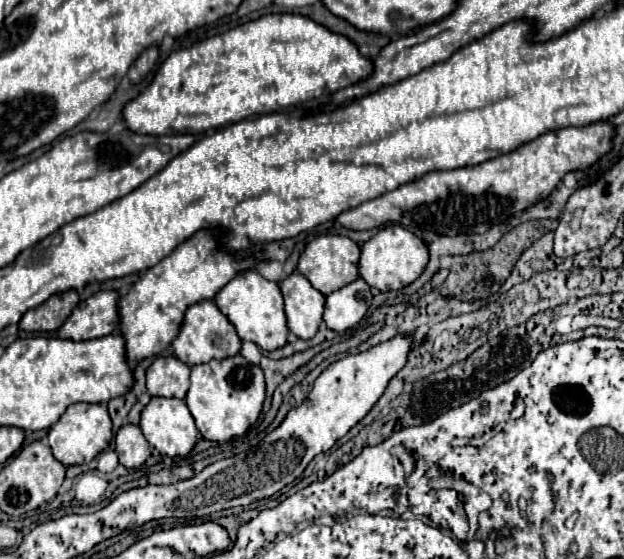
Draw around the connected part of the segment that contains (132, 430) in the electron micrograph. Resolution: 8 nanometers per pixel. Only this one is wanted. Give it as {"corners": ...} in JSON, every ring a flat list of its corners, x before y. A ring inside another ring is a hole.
{"corners":[[127,424,115,434,115,452,125,468,139,468,149,456,151,448,139,426]]}

